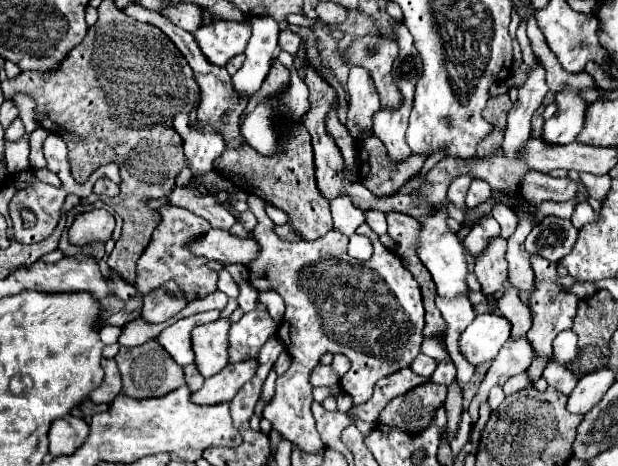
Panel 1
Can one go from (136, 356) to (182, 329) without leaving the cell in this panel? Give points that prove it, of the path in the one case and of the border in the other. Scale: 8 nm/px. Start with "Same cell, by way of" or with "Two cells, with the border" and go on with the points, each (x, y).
Two cells, with the border (156, 338), (158, 343), (161, 343), (162, 347), (165, 347), (166, 351), (170, 352), (172, 359), (178, 365), (184, 368), (186, 365), (194, 363)

